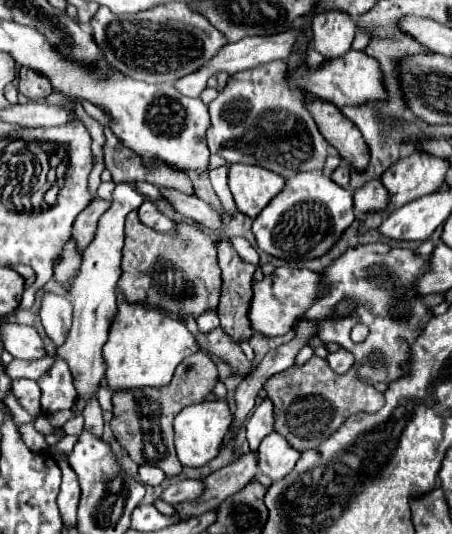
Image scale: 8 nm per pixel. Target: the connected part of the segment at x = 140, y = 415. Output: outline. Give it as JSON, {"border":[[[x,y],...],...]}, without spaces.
{"border":[[[197,351],[181,361],[173,379],[165,387],[141,387],[133,391],[113,393],[113,411],[119,411],[119,443],[137,465],[155,465],[173,477],[181,471],[181,463],[173,447],[173,419],[175,415],[195,403],[205,401],[219,381],[217,367],[205,351]]]}

